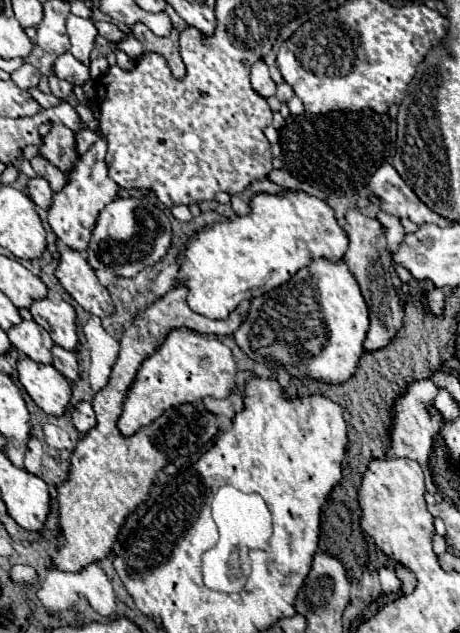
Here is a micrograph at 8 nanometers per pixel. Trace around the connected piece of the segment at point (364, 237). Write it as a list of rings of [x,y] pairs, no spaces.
[[[352,208],[346,212],[344,230],[346,230],[348,240],[350,240],[350,246],[344,254],[344,260],[350,268],[350,272],[356,276],[360,290],[362,290],[362,296],[370,308],[370,330],[368,330],[366,342],[364,342],[364,350],[370,352],[370,350],[384,348],[400,330],[402,318],[404,318],[398,294],[392,288],[392,278],[388,272],[388,268],[392,264],[392,254],[388,250],[388,242],[386,242],[386,236],[382,232],[382,224],[378,218],[368,218],[360,210]]]

